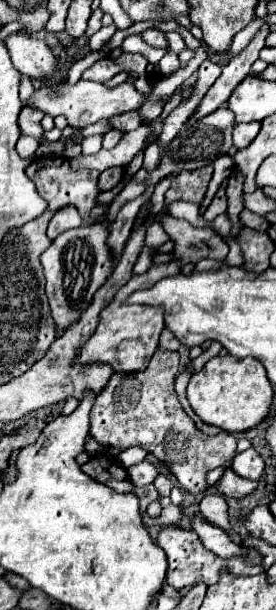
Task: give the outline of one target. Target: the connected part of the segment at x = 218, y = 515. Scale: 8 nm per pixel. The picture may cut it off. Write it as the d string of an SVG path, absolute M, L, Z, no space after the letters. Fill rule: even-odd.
M205 495L199 504L199 510L206 520L208 520L210 523L217 525L218 527L220 527L222 519L227 518L229 520L228 504L226 499L222 497L222 495ZM208 508L211 508L211 510L208 510ZM211 511L212 519L209 519L208 517L206 517L206 512L208 516Z

